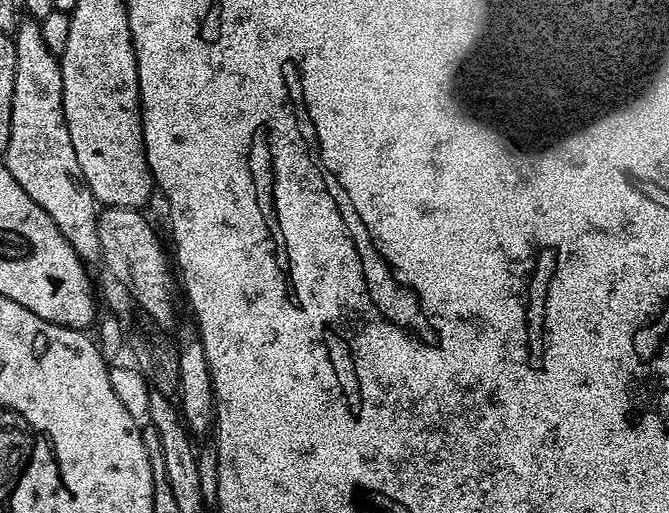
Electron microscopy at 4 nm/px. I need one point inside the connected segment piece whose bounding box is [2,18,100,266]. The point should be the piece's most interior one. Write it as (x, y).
(40, 155)

